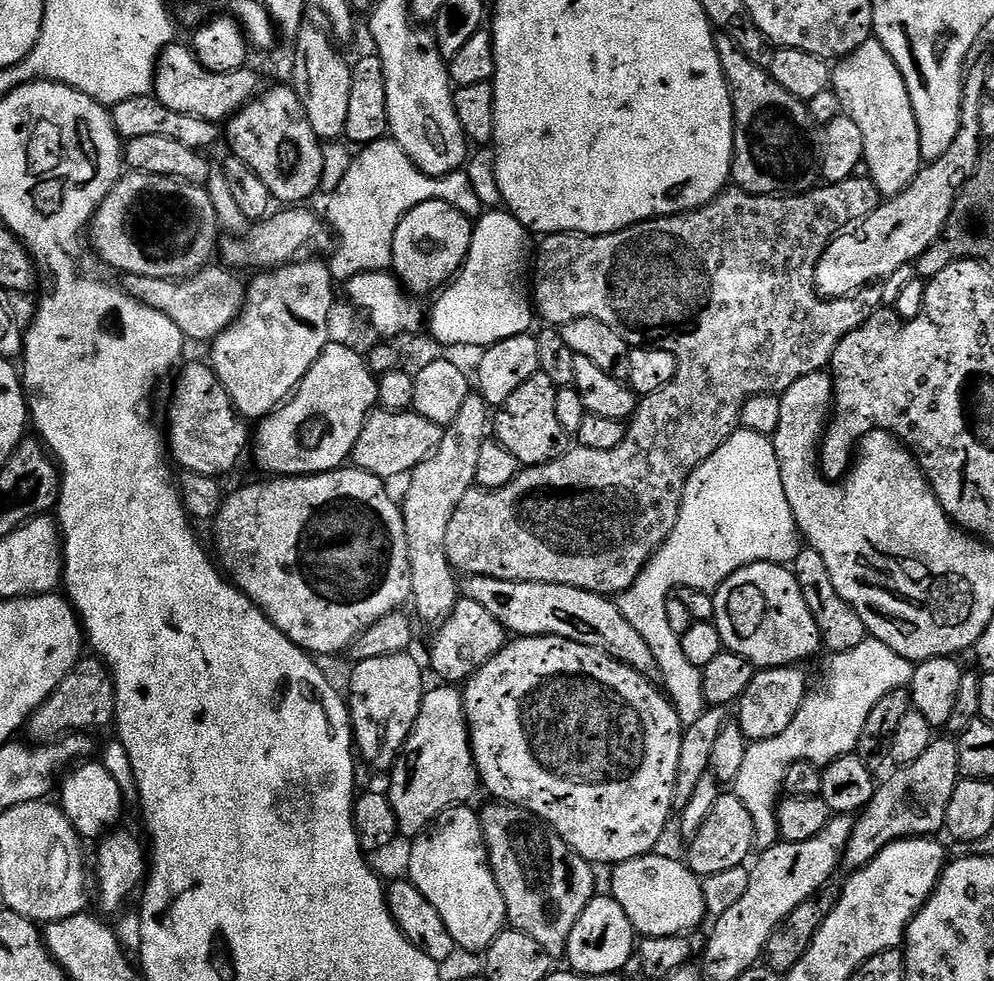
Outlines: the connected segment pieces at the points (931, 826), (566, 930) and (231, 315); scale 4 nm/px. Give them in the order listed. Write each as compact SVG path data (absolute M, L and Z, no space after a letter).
M952 738L948 739L932 739L930 746L926 746L926 751L919 755L918 758L914 758L914 762L897 767L895 769L896 773L885 784L883 781L877 787L874 798L864 807L863 812L855 817L848 845L844 847L843 867L848 867L848 870L864 868L883 848L890 846L896 840L907 840L909 836L932 838L937 835L936 831L939 833L943 829L946 806L950 806L950 794L954 794L954 786L962 778L960 767L958 766L956 741Z
M488 802L485 808L479 809L480 825L484 831L484 841L488 847L488 864L492 867L498 890L506 902L507 923L517 932L530 934L546 955L553 958L563 957L568 950L570 930L574 922L586 910L593 896L597 895L596 876L593 865L582 859L557 832L553 832L544 821L539 820L533 812L519 808L517 804Z
M209 266L184 280L167 280L166 278L142 278L125 275L122 287L129 296L138 302L166 314L182 330L185 341L215 340L219 332L225 332L236 320L244 307L245 281L240 281L235 271L227 266Z

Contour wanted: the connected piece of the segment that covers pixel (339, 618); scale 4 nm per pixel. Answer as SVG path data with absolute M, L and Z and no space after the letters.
M355 466L336 468L333 472L319 472L316 476L281 476L279 478L264 478L261 484L248 484L237 492L229 491L224 497L222 510L216 515L216 548L220 551L219 563L223 571L230 574L230 579L241 592L264 609L266 618L286 638L290 638L299 648L309 654L332 656L335 652L347 653L352 643L362 635L367 628L374 626L378 618L403 609L409 603L412 595L410 586L410 570L408 569L408 547L406 546L406 526L401 505L392 501L388 493L389 485L380 477L363 472Z

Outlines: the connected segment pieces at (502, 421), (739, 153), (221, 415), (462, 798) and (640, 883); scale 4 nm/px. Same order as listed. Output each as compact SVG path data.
M538 371L534 378L522 382L522 386L518 386L518 390L514 390L514 394L510 394L510 398L495 409L494 439L506 446L521 466L549 464L564 455L570 447L570 434L562 422L558 422L557 391L556 384L550 382L544 372Z
M717 31L716 49L718 62L722 62L722 74L732 95L732 121L734 122L734 150L732 151L731 183L755 196L799 194L817 187L822 180L824 166L824 134L816 123L805 101L794 98L790 90L782 90L774 82L767 68L759 68L725 32Z
M207 363L183 365L180 381L168 404L166 443L173 461L181 464L184 472L224 478L250 452L250 428L242 419L231 398L226 394L216 371Z
M447 682L439 686L425 691L412 732L387 777L386 795L390 806L394 806L400 836L404 838L421 835L447 808L467 805L476 788L478 792L481 787L464 716L463 691Z
M656 855L630 858L615 865L611 869L610 895L616 899L618 906L622 906L622 910L626 910L626 918L630 918L633 928L641 937L691 933L691 928L706 920L701 877L695 876L683 859L671 860L668 856Z

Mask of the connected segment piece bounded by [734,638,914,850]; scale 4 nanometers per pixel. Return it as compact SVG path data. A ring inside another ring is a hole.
M871 638L854 646L854 650L835 653L831 659L824 685L817 692L815 689L805 696L798 714L794 714L794 722L776 736L774 746L765 747L768 749L764 752L764 760L749 758L742 762L742 770L738 770L734 795L740 799L742 806L746 806L746 810L750 810L750 818L754 818L757 849L770 848L777 843L780 831L776 805L782 796L786 770L790 770L794 762L805 760L823 766L840 756L853 755L858 738L862 738L862 726L866 726L866 718L870 710L874 710L874 702L890 690L907 688L912 680L913 661L894 654L886 642Z

